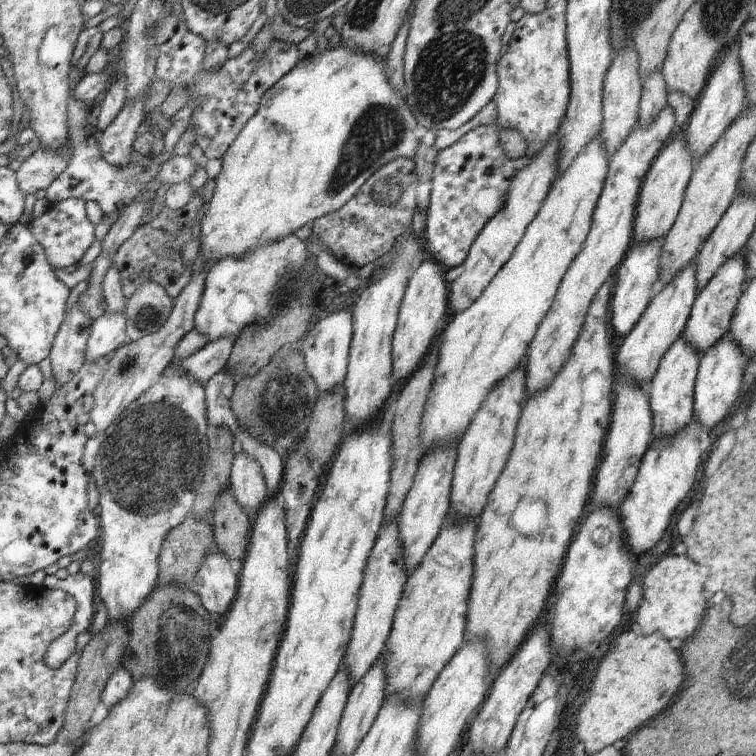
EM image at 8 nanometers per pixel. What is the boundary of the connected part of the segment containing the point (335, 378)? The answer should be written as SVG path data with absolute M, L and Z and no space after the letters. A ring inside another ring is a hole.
M340 304L340 307L338 312L332 312L326 318L322 318L310 332L302 337L303 344L300 352L303 354L306 370L315 380L320 394L334 390L338 384L343 384L346 378L354 324L352 324L350 306Z

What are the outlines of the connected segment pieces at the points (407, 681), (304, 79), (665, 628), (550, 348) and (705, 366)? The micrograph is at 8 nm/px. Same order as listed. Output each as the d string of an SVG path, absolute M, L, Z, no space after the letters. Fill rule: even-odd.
M477 520L466 522L445 523L438 538L418 564L418 568L407 577L404 584L402 598L396 608L390 636L385 644L384 670L386 671L385 696L398 694L410 706L421 706L427 692L432 688L438 674L444 670L448 661L458 652L464 641L464 628L468 612L468 596L472 586L474 574L474 536L476 534Z
M342 44L333 50L326 49L324 52L316 52L302 60L282 80L278 80L264 96L258 112L246 122L246 126L238 134L238 138L232 143L232 146L226 151L222 158L222 168L218 176L214 179L214 194L207 203L207 208L202 213L199 236L200 251L202 251L203 262L205 265L215 265L223 258L240 258L244 254L248 254L250 250L254 250L256 246L264 246L268 242L276 242L280 238L286 238L290 234L309 225L317 218L322 218L326 214L330 214L335 210L340 210L346 202L350 202L360 187L366 182L377 170L382 166L386 166L388 162L396 160L396 158L412 158L416 156L419 148L423 145L420 138L416 136L415 130L418 121L414 118L410 106L406 106L404 96L400 96L396 90L392 90L388 84L388 78L384 73L385 60L372 56L372 54L362 54L362 52L354 52L350 48L344 47Z
M687 555L662 558L642 582L642 599L636 612L636 630L644 635L660 631L666 640L686 641L702 624L710 601L702 595L710 570L692 562Z
M666 105L650 126L642 128L642 126L634 125L632 134L626 138L626 142L622 142L622 146L610 158L608 174L592 217L584 248L564 274L552 306L544 320L538 325L536 336L529 344L524 370L526 372L524 384L526 384L528 399L538 394L542 388L546 388L550 380L556 376L556 372L562 370L580 334L590 303L602 284L613 280L612 270L622 262L624 254L627 254L632 247L635 210L640 187L657 154L673 138L674 121L674 110Z
M729 332L711 346L710 350L706 350L706 354L699 359L693 398L693 417L698 418L705 433L722 422L728 410L736 402L742 388L742 376L744 376L747 361L747 356L744 356L744 352L734 342L734 337Z

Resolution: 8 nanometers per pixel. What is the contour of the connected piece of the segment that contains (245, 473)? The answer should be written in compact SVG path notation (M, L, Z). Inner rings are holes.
M244 451L234 457L229 490L238 506L242 506L242 510L248 514L250 522L253 523L258 510L267 501L268 492L258 462Z

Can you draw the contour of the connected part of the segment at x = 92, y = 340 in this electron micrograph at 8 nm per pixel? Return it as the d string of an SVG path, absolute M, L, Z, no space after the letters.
M106 310L93 320L88 338L85 362L95 364L104 356L110 356L127 342L126 316L123 311Z

